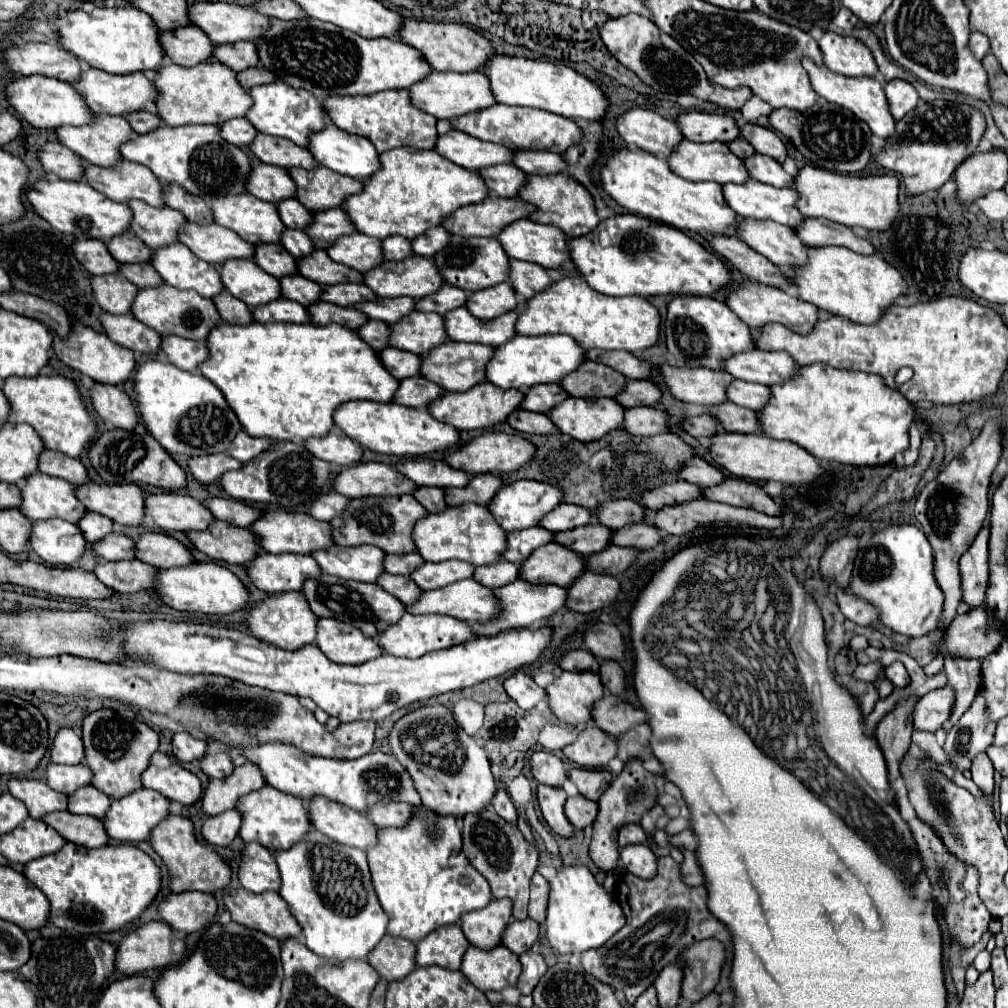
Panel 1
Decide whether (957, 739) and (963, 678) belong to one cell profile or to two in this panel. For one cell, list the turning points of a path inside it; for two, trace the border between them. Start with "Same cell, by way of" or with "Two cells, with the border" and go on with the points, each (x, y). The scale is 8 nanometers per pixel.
Two cells, with the border (953, 724), (969, 709), (977, 691), (982, 688)

